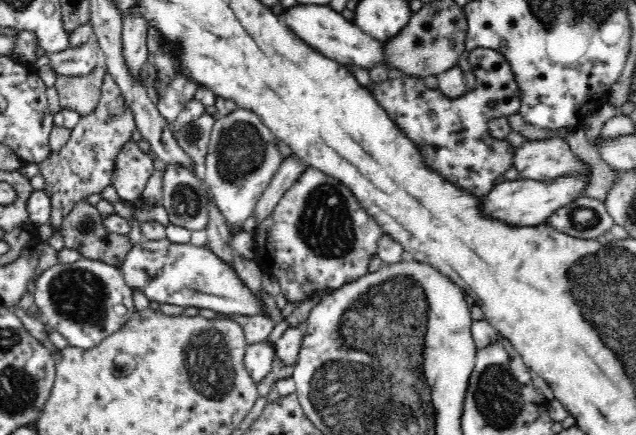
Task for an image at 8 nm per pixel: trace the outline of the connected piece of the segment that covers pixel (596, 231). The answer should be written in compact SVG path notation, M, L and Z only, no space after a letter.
M578 197L548 216L546 225L576 238L595 239L615 225L603 201Z

